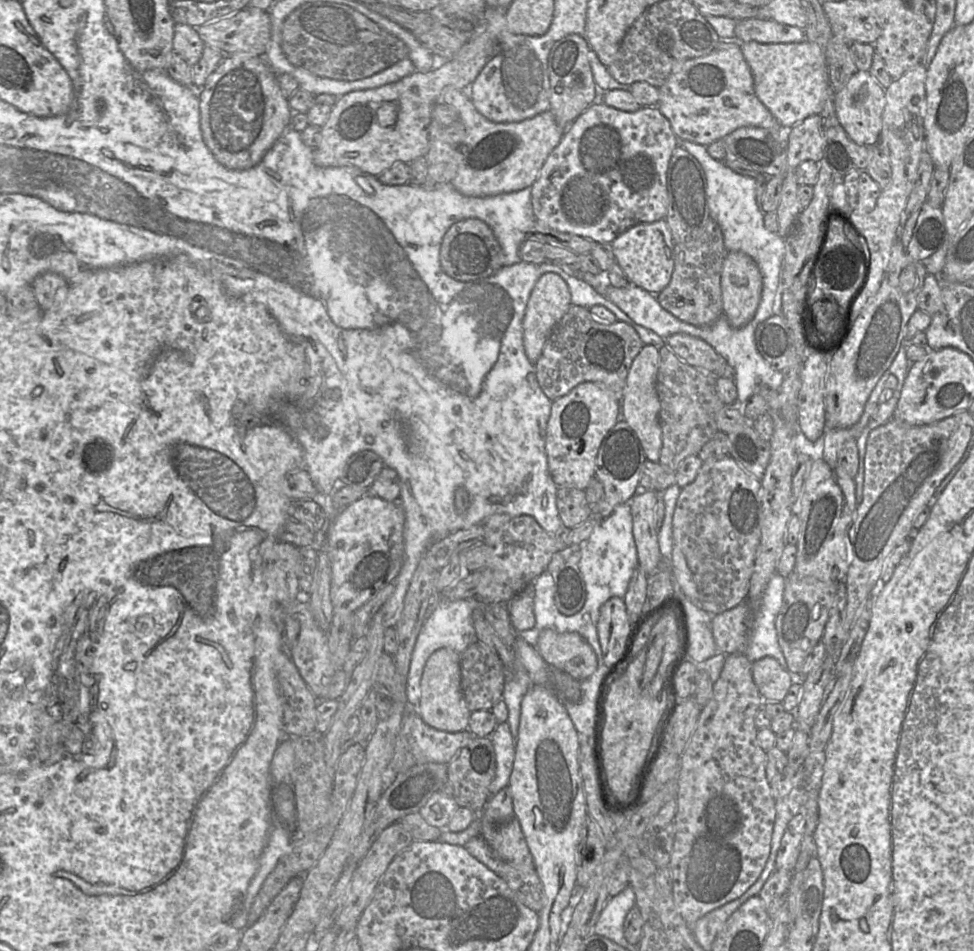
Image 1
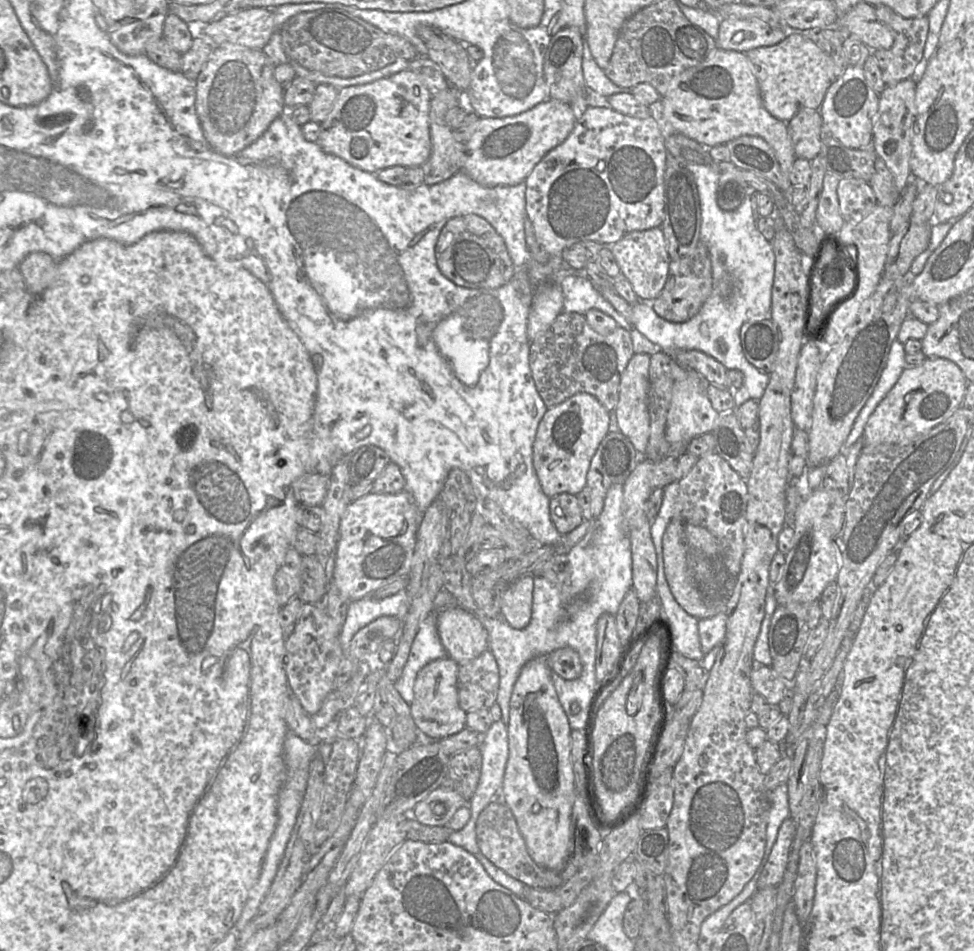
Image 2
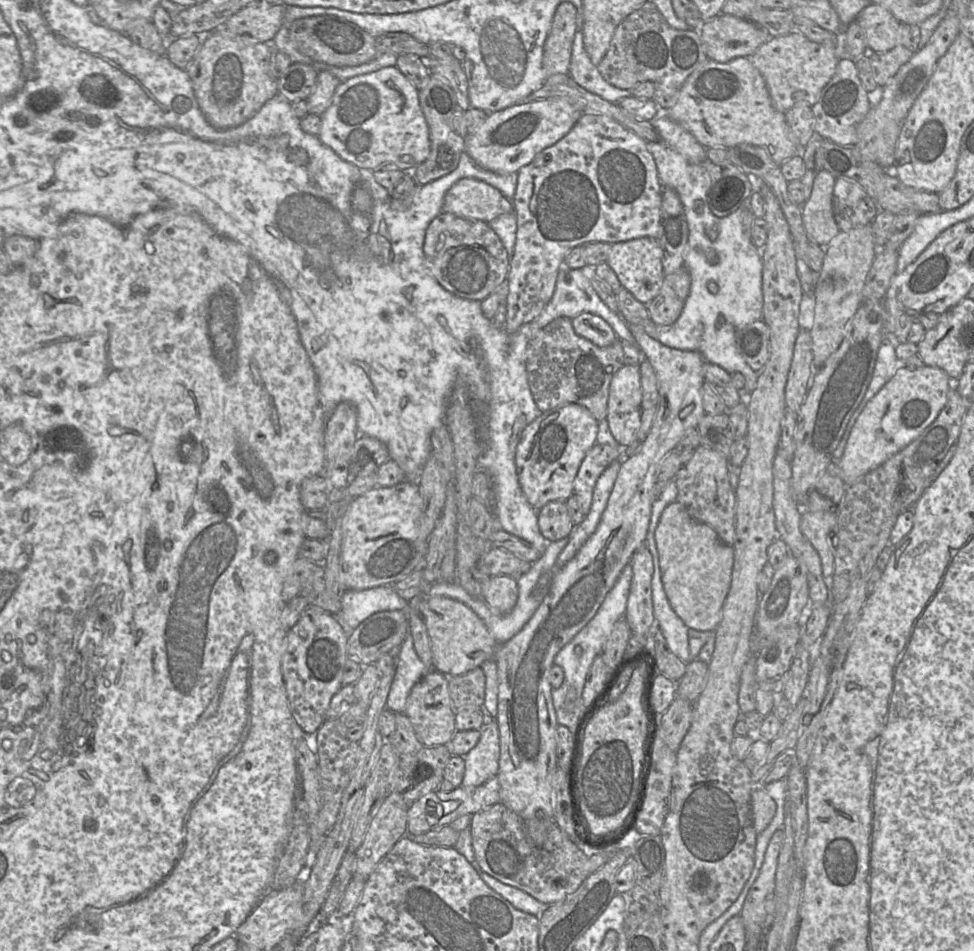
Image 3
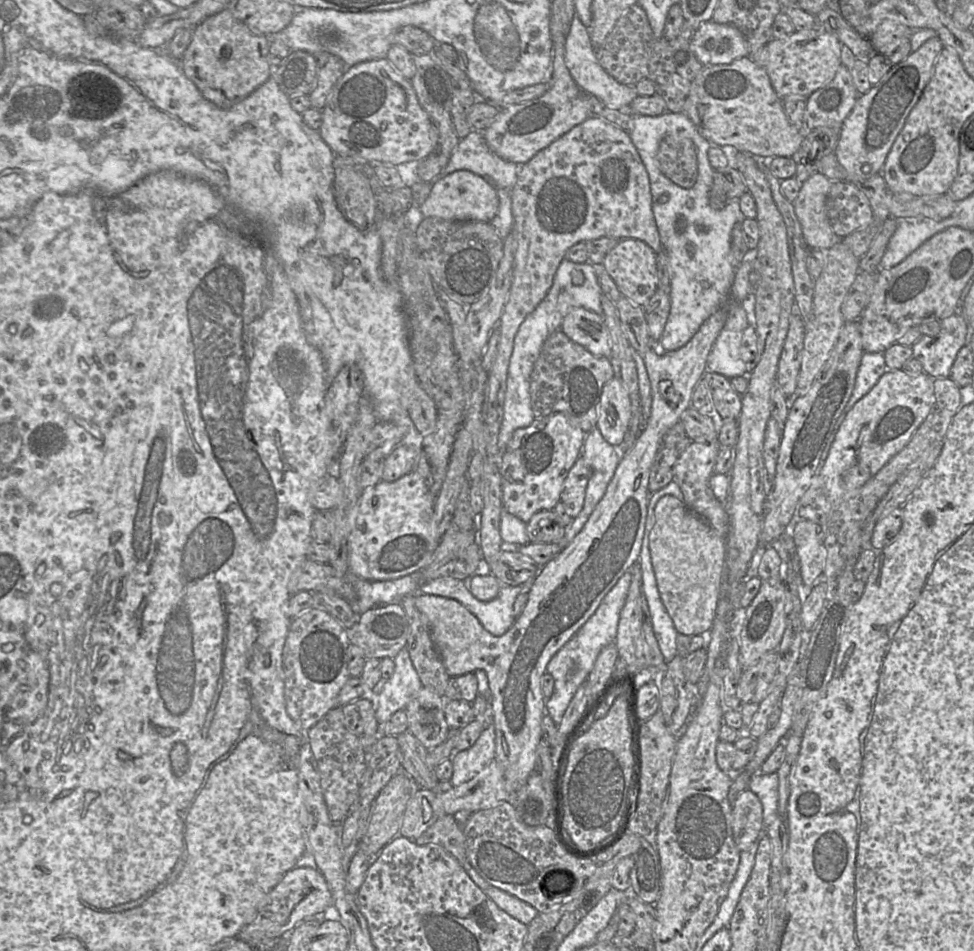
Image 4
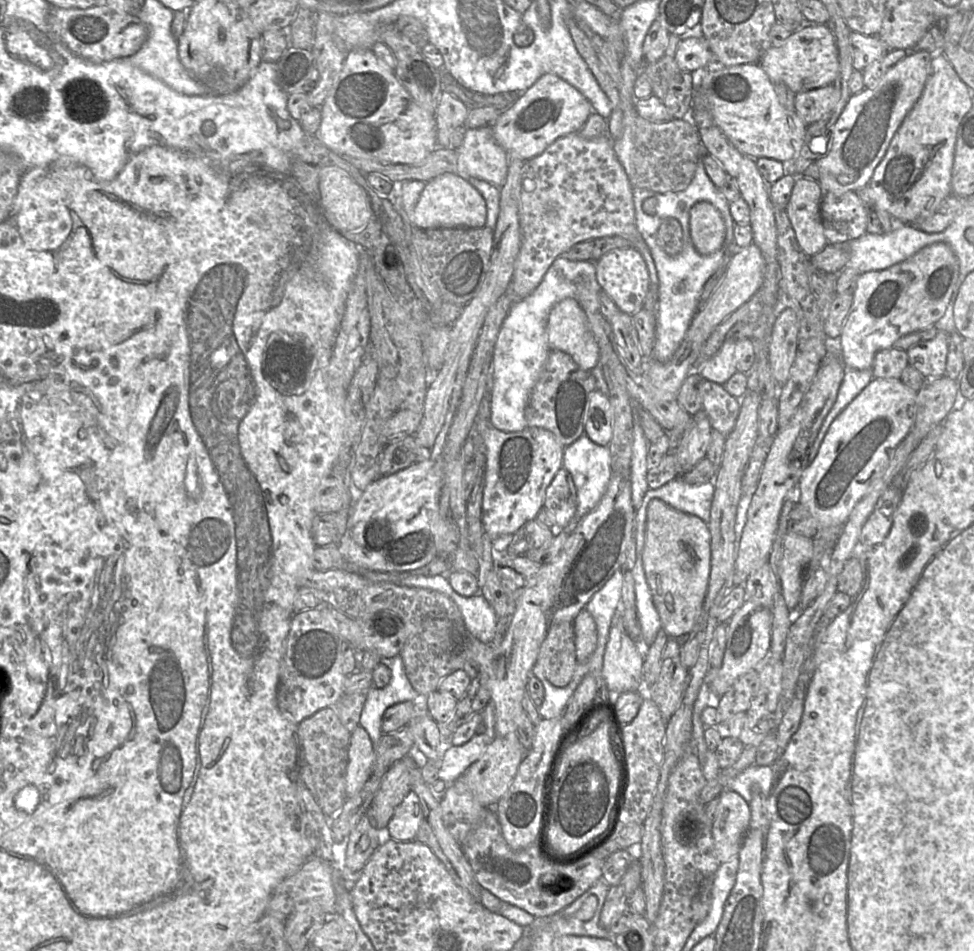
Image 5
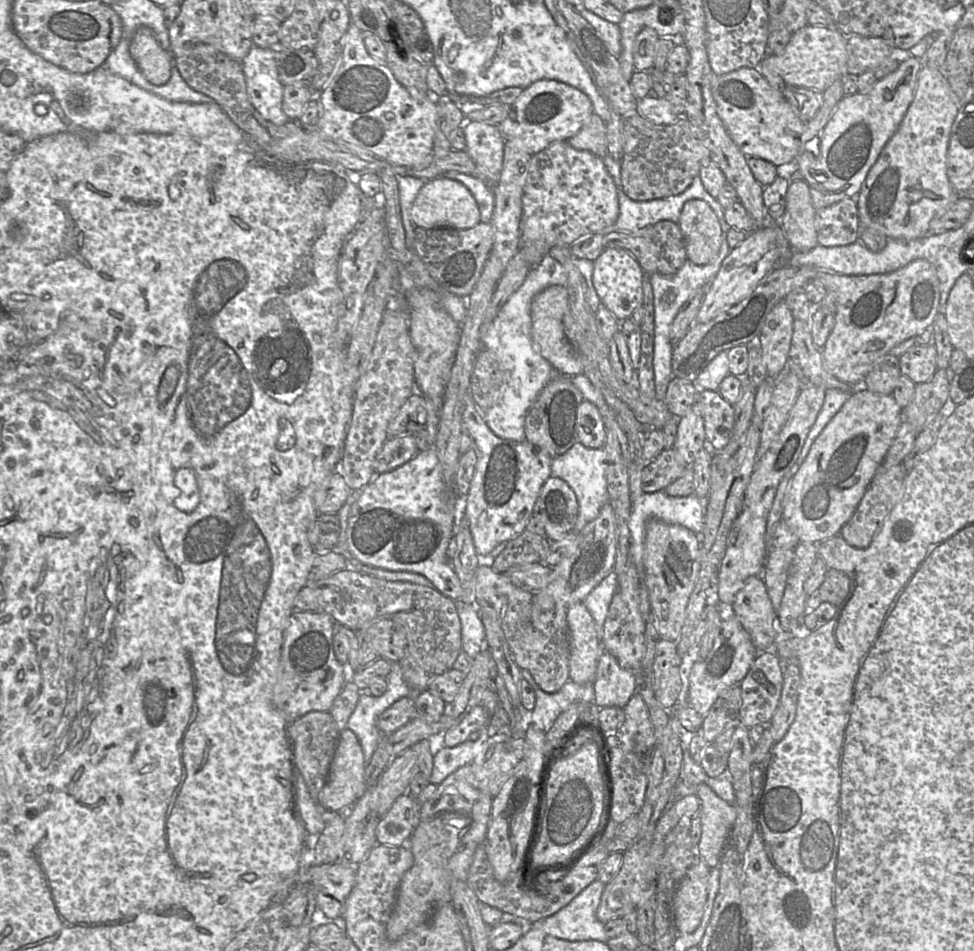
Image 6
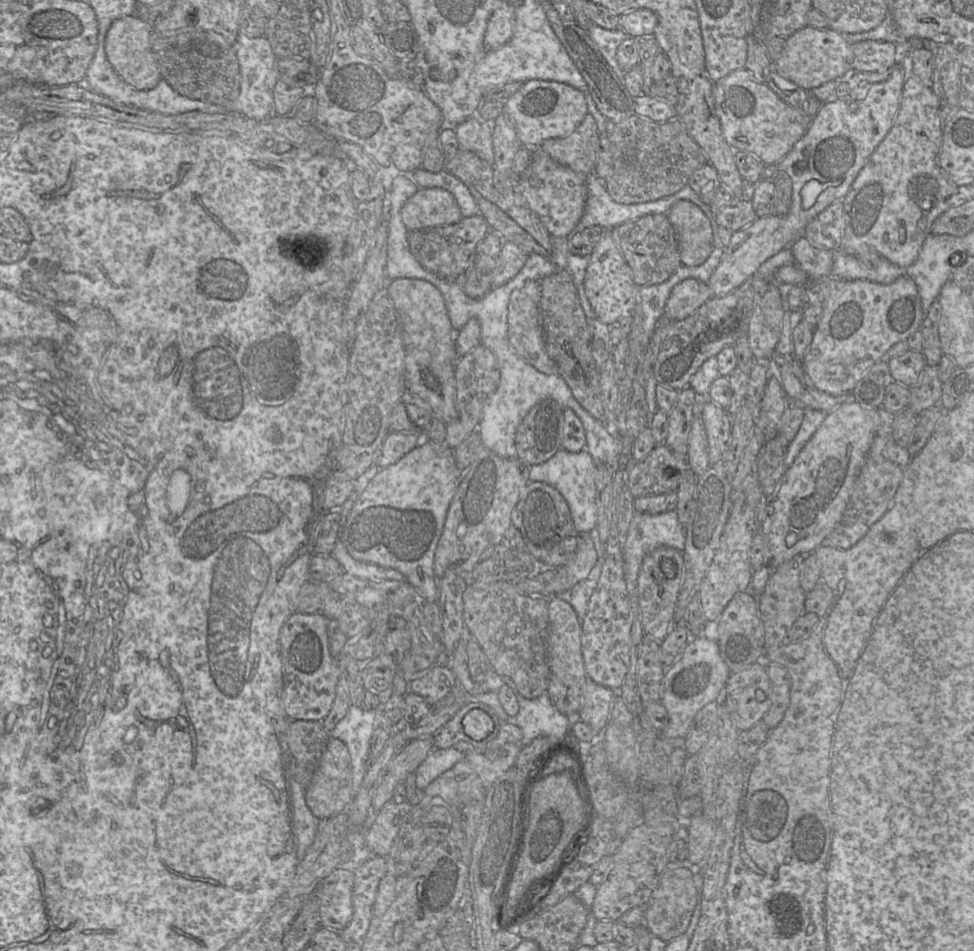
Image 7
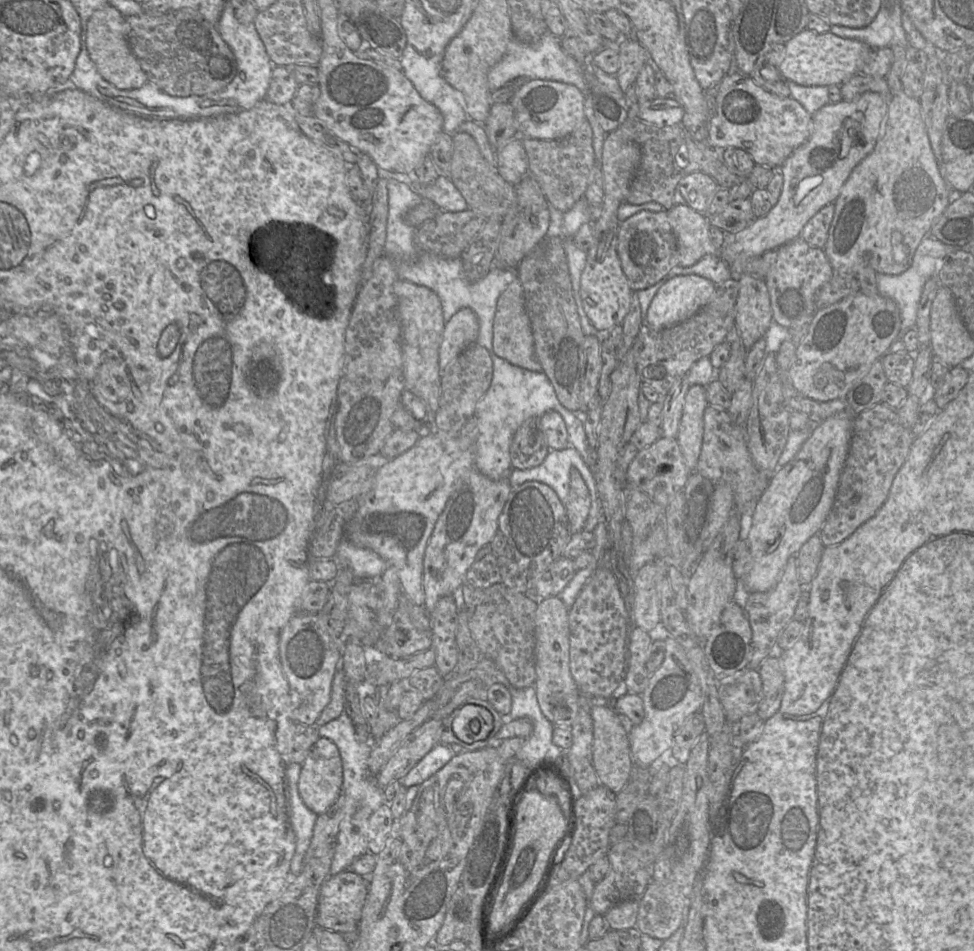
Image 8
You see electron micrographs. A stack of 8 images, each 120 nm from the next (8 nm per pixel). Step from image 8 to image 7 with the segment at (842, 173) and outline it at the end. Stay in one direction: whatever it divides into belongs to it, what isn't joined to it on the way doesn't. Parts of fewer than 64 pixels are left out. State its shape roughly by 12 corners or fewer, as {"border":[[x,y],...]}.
{"border":[[896,64],[862,100],[825,102],[777,164],[784,216],[733,232],[710,277],[722,297],[803,236],[891,129]]}

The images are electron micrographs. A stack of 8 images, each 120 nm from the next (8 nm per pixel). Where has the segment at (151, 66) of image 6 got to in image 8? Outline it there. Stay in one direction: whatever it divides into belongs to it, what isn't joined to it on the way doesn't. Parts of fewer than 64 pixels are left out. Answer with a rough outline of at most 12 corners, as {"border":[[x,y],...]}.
{"border":[[108,4],[93,12],[83,45],[119,89],[148,77],[132,53],[129,26]]}

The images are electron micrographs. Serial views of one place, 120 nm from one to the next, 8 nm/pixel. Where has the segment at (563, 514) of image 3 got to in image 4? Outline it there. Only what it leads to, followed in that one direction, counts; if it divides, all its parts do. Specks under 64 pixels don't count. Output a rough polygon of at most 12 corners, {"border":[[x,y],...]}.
{"border":[[553,510],[533,515],[530,543],[556,543],[565,535]]}

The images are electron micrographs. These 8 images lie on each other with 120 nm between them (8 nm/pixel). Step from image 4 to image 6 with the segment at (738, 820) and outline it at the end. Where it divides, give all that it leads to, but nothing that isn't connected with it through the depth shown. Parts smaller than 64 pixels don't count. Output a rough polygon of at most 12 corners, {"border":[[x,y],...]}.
{"border":[[706,784],[700,801],[699,860],[718,868],[736,819],[733,803]]}

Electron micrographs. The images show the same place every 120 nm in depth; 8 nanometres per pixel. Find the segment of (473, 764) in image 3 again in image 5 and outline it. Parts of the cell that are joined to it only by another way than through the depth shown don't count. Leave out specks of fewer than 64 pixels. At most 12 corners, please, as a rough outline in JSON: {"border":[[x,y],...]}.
{"border":[[493,705],[480,713],[485,731],[461,746],[445,745],[439,779],[453,784],[496,737]]}

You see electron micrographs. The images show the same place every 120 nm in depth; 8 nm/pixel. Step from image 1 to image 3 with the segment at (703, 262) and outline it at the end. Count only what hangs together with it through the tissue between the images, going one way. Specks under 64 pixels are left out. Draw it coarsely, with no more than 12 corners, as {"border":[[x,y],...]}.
{"border":[[684,266],[666,275],[646,305],[653,323],[673,324],[690,286]]}

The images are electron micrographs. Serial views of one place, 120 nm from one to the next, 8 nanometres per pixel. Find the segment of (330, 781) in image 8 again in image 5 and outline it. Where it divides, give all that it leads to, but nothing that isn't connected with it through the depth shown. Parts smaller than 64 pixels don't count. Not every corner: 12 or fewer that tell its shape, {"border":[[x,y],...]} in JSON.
{"border":[[361,726],[351,732],[345,785],[356,796],[372,775],[374,746]]}

